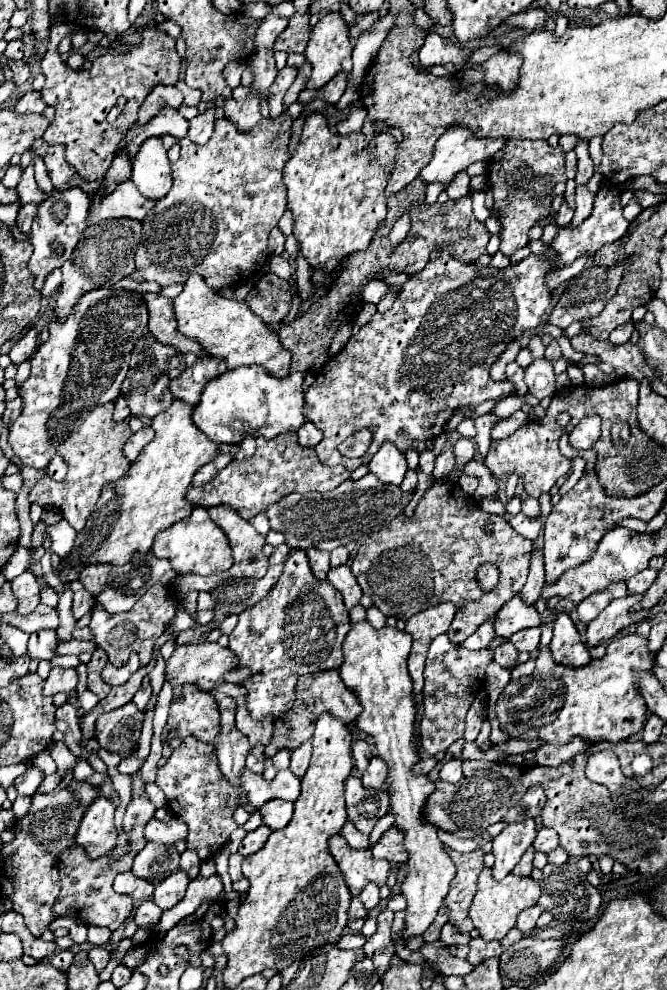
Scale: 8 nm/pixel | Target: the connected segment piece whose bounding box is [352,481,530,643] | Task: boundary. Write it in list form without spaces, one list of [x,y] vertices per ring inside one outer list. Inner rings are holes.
[[[438,481],[424,493],[410,519],[400,513],[390,525],[362,541],[352,561],[352,573],[384,615],[410,619],[426,607],[452,601],[458,611],[448,637],[452,643],[462,643],[484,619],[496,615],[506,601],[520,593],[528,561],[530,539],[516,533],[506,517],[482,511],[458,483]],[[484,523],[494,525],[492,533],[484,533]],[[484,563],[492,563],[500,571],[500,581],[492,591],[484,591],[476,579]]]

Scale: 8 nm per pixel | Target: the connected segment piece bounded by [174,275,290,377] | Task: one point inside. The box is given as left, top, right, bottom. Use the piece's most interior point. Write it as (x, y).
(226, 328)

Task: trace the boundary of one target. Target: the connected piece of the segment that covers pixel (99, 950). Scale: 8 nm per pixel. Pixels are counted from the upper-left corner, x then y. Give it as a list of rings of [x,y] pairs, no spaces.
[[[94,947],[94,949],[90,949],[90,951],[88,951],[88,957],[90,957],[90,961],[94,963],[96,971],[100,973],[100,971],[106,967],[106,963],[108,963],[110,953],[108,953],[104,947]]]

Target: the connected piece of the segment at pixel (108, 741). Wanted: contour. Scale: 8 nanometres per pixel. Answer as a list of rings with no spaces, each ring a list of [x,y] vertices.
[[[134,701],[100,715],[96,721],[96,739],[110,753],[124,753],[140,739],[144,711]]]

